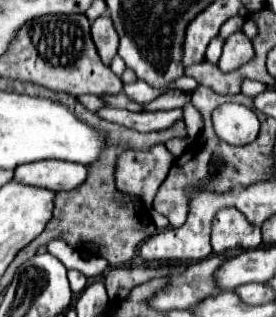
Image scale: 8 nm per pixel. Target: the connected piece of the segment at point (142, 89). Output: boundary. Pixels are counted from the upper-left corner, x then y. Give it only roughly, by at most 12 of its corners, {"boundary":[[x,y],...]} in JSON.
{"boundary":[[142,80],[124,84],[124,92],[130,100],[146,104],[162,94],[148,88]]}

